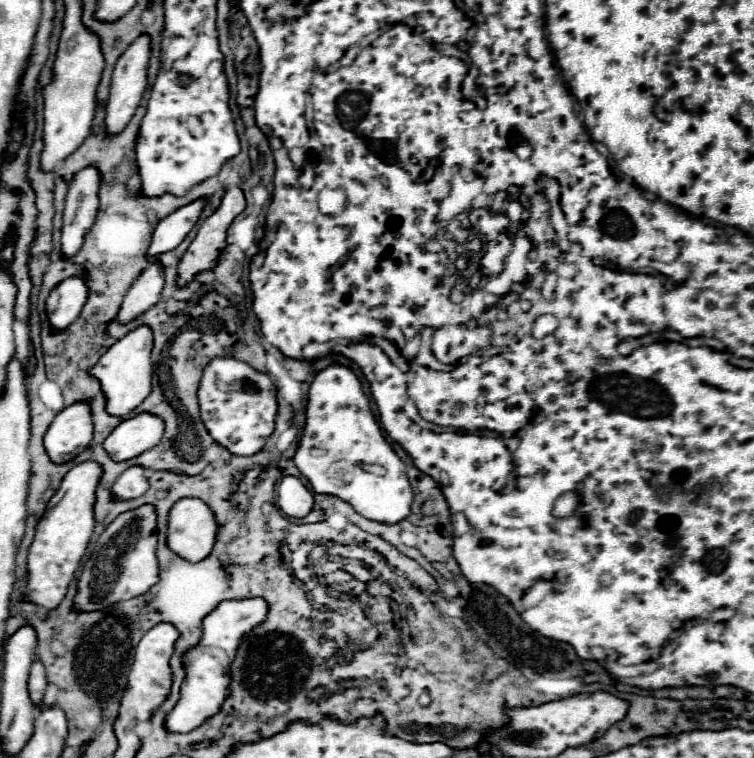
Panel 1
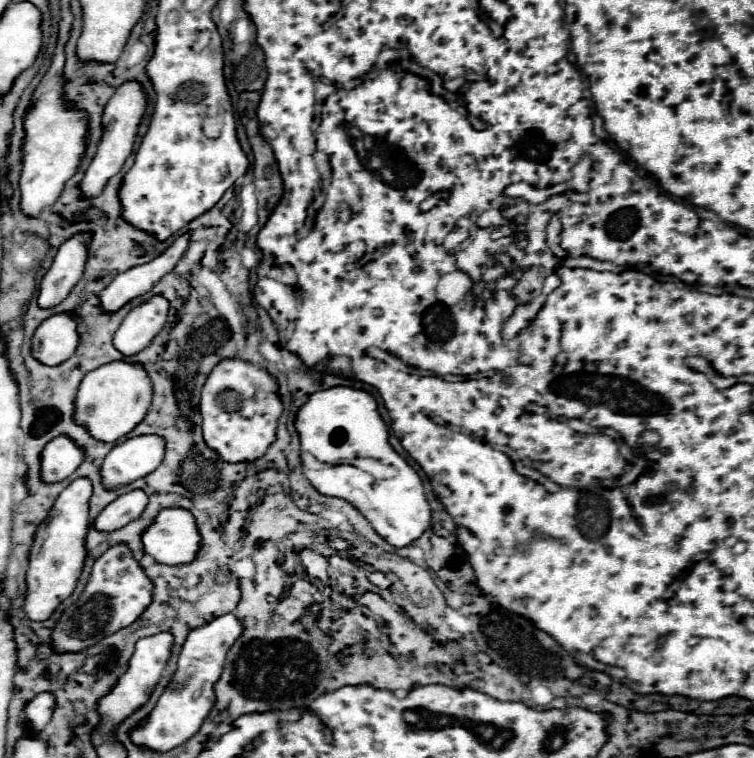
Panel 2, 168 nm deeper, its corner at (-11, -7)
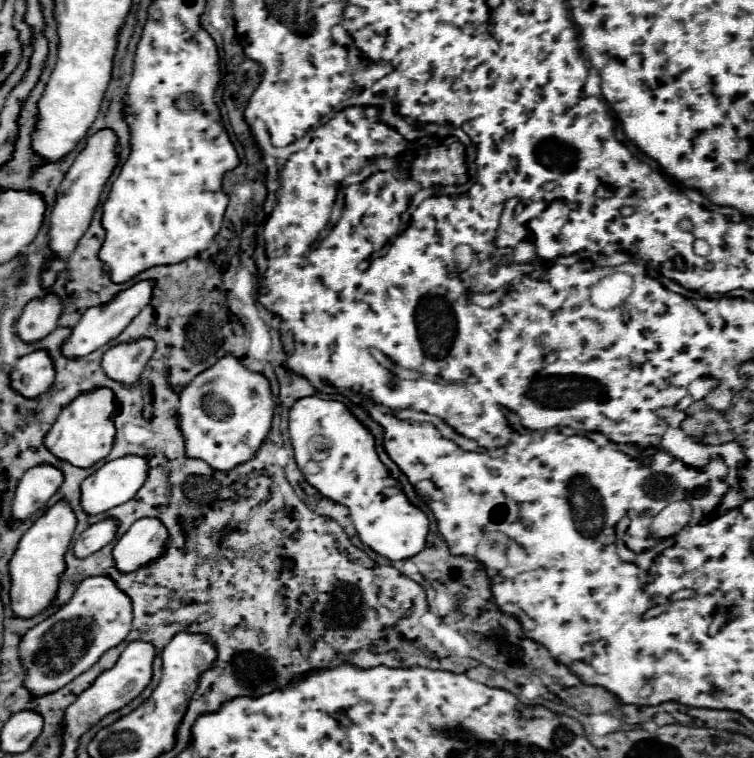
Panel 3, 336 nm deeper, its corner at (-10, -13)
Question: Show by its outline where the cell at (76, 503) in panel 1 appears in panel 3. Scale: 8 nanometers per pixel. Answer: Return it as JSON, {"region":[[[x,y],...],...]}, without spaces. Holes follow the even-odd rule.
{"region":[[[58,501],[56,505],[48,507],[44,515],[40,515],[36,523],[20,539],[18,549],[10,561],[10,577],[12,577],[10,607],[18,617],[30,619],[42,613],[54,601],[60,587],[60,577],[66,571],[64,557],[70,547],[74,529],[76,529],[76,515],[72,505],[68,501]]]}

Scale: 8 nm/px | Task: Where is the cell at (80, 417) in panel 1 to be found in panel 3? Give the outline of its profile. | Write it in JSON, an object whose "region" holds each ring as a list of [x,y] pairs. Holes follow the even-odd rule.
{"region":[[[50,465],[48,467],[32,467],[28,469],[16,489],[14,505],[12,505],[12,523],[16,525],[18,521],[30,517],[38,509],[44,509],[48,499],[58,491],[58,487],[64,481],[64,473]]]}

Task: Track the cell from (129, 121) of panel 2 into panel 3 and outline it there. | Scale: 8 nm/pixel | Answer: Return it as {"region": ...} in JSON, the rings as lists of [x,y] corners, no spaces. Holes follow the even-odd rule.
{"region":[[[104,127],[88,137],[84,151],[76,157],[74,165],[66,173],[66,177],[58,189],[56,207],[50,213],[50,223],[52,223],[50,225],[50,249],[52,249],[52,253],[58,255],[58,259],[50,261],[48,269],[42,273],[42,283],[46,289],[56,281],[56,273],[64,269],[68,253],[72,253],[72,249],[76,247],[76,241],[80,241],[80,237],[86,233],[86,229],[92,221],[94,209],[100,203],[102,187],[110,179],[116,163],[118,163],[118,135],[112,129]]]}

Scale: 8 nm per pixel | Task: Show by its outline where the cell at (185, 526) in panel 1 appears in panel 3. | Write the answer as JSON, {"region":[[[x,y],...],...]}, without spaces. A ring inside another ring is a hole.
{"region":[[[156,517],[138,519],[116,543],[114,561],[124,573],[148,567],[168,549],[170,533]]]}

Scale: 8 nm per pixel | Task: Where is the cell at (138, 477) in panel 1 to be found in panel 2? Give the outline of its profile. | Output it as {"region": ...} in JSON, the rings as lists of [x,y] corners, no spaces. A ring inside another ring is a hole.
{"region":[[[139,489],[129,491],[119,499],[115,499],[113,503],[109,503],[103,509],[103,513],[99,513],[93,527],[97,531],[117,531],[125,527],[129,521],[137,519],[145,507],[147,507],[147,495]]]}

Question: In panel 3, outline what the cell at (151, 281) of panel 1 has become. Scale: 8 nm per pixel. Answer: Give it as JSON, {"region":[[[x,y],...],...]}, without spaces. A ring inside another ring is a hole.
{"region":[[[140,337],[130,343],[118,343],[102,357],[102,369],[116,381],[132,385],[152,357],[156,343],[150,337]]]}

